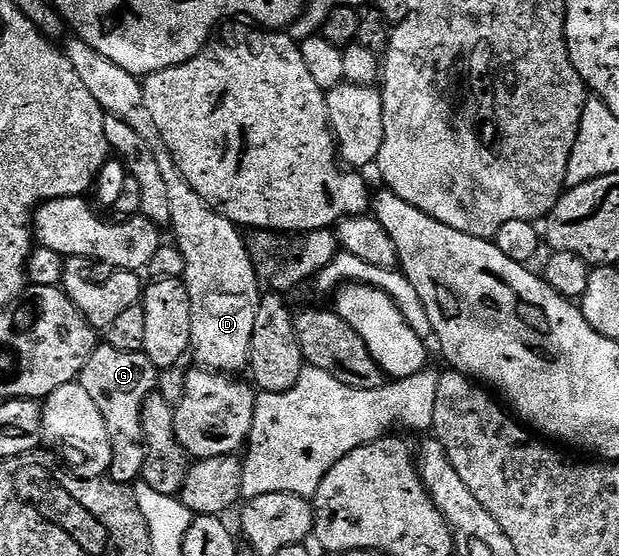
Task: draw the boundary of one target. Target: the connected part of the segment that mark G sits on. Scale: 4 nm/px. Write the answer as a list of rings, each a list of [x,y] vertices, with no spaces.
[[[107,344],[97,345],[80,373],[80,386],[86,388],[90,400],[94,400],[98,412],[102,412],[102,420],[106,420],[112,449],[108,474],[116,482],[135,483],[148,459],[142,436],[142,404],[146,396],[156,390],[157,377],[156,366],[144,355],[143,349],[123,350]]]

